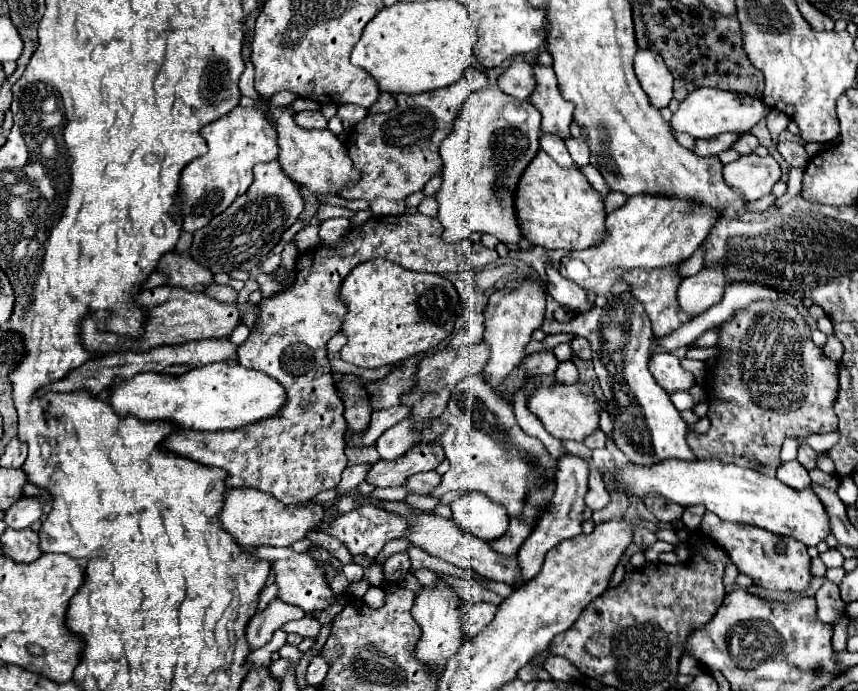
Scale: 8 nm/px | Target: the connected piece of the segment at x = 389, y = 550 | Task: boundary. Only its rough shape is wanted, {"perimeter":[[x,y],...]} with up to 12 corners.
{"perimeter":[[402,539],[388,541],[380,555],[376,557],[376,563],[382,567],[384,559],[406,551],[410,543]]}

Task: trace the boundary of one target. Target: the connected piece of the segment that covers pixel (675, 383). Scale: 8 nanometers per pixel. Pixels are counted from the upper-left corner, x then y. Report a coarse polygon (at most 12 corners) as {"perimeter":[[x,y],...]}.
{"perimeter":[[654,353],[648,363],[666,391],[688,391],[694,375],[672,353]]}

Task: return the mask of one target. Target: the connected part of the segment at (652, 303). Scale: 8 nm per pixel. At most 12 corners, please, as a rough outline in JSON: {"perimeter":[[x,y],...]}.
{"perimeter":[[678,265],[622,275],[656,337],[692,319],[678,305]]}

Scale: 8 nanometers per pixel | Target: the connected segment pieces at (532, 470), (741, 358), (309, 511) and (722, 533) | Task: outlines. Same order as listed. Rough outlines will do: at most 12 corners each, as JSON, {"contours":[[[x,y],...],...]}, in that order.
{"contours":[[[480,375],[452,389],[432,491],[480,491],[520,519],[558,461]],[[756,301],[706,359],[698,459],[776,477],[836,429],[838,363],[790,303]],[[230,489],[220,521],[244,549],[290,547],[324,519],[322,503],[284,505]],[[706,511],[698,527],[740,573],[770,591],[802,593],[804,543]]]}

